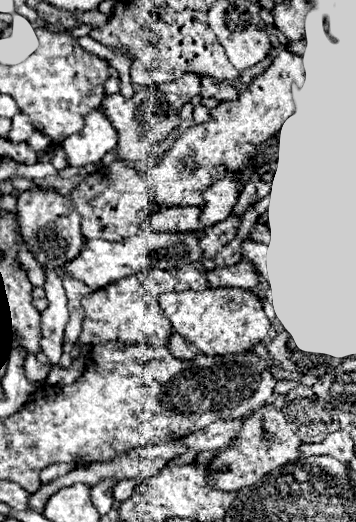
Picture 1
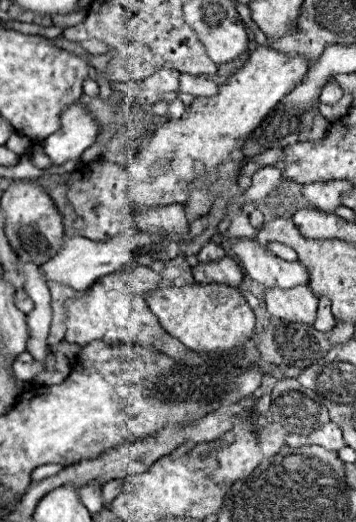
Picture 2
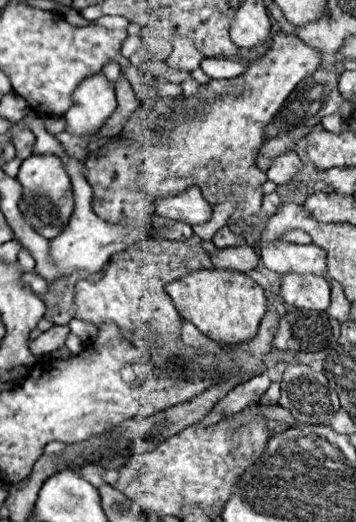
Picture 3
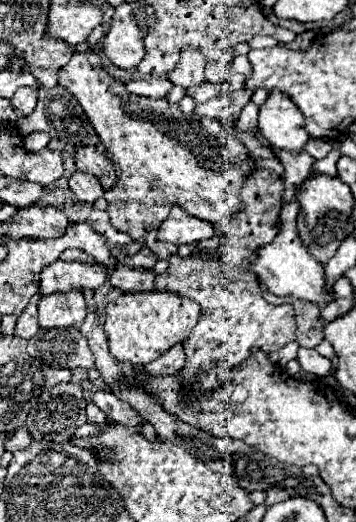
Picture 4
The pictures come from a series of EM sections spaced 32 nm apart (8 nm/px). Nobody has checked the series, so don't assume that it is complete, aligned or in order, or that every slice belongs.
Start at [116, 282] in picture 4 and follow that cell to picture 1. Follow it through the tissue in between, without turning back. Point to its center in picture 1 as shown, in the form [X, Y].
[241, 275]

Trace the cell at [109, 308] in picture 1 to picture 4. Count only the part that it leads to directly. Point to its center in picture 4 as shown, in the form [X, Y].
[233, 320]

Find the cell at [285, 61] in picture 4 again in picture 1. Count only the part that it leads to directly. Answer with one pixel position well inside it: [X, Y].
[54, 81]

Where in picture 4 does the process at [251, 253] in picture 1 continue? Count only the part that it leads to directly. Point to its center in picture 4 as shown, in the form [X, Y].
[58, 276]

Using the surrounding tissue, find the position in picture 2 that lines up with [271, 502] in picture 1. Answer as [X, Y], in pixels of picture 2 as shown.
[262, 495]

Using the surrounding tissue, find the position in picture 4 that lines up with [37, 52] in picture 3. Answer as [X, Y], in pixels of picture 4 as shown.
[337, 76]

